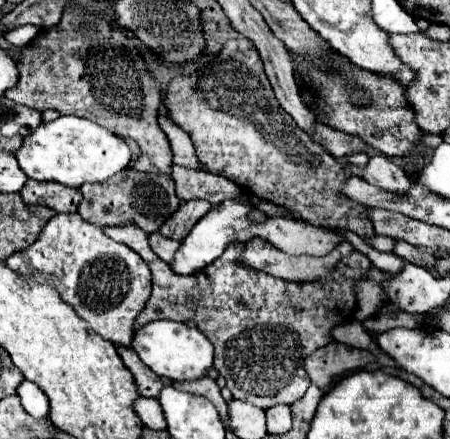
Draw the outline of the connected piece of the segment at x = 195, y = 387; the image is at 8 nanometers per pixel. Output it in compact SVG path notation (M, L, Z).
M204 376L204 378L198 378L198 380L190 380L190 382L174 382L172 386L174 386L176 390L188 392L188 394L194 392L194 394L198 394L198 396L208 398L208 400L216 406L220 418L226 420L226 414L228 414L228 412L226 412L226 400L222 398L220 388L218 388L218 384L216 384L212 378Z

